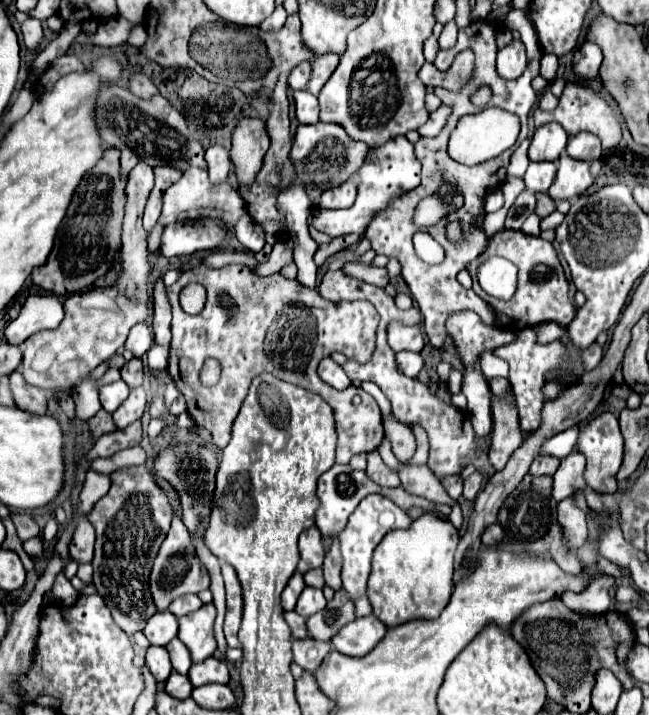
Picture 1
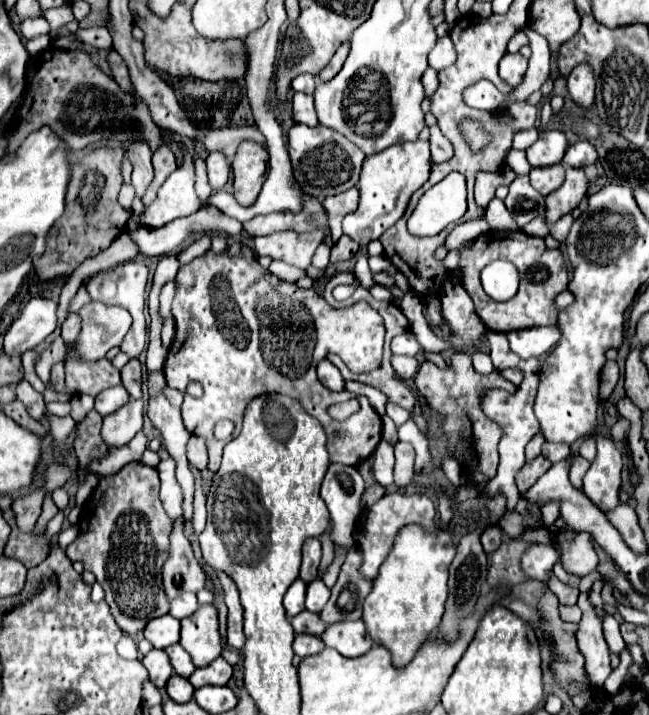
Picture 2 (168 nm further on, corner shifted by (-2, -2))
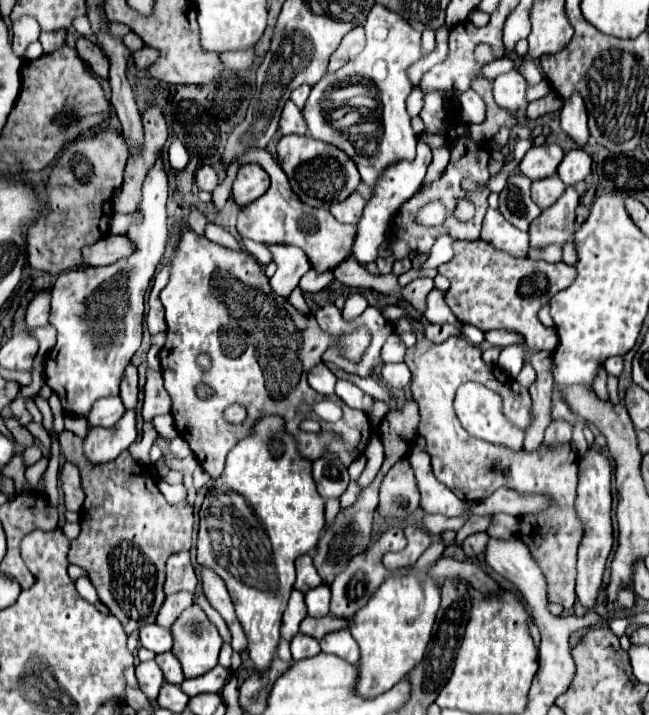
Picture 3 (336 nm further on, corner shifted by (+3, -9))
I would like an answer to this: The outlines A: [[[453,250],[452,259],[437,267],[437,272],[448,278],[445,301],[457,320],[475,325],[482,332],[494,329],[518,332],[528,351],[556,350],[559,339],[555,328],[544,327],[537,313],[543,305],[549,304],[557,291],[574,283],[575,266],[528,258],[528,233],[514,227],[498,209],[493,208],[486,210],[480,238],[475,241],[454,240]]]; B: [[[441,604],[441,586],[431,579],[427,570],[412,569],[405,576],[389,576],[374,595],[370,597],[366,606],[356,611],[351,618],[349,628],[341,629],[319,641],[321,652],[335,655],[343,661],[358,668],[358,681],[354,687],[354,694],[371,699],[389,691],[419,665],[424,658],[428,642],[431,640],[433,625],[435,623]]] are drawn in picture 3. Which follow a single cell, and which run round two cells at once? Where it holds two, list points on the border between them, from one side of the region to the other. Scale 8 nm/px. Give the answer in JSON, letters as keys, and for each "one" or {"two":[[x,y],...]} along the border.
{"A":{"two":[[478,238],[485,240],[495,249],[518,257],[526,256]]},"B":{"two":[[349,628],[349,633],[359,648],[357,665]]}}

